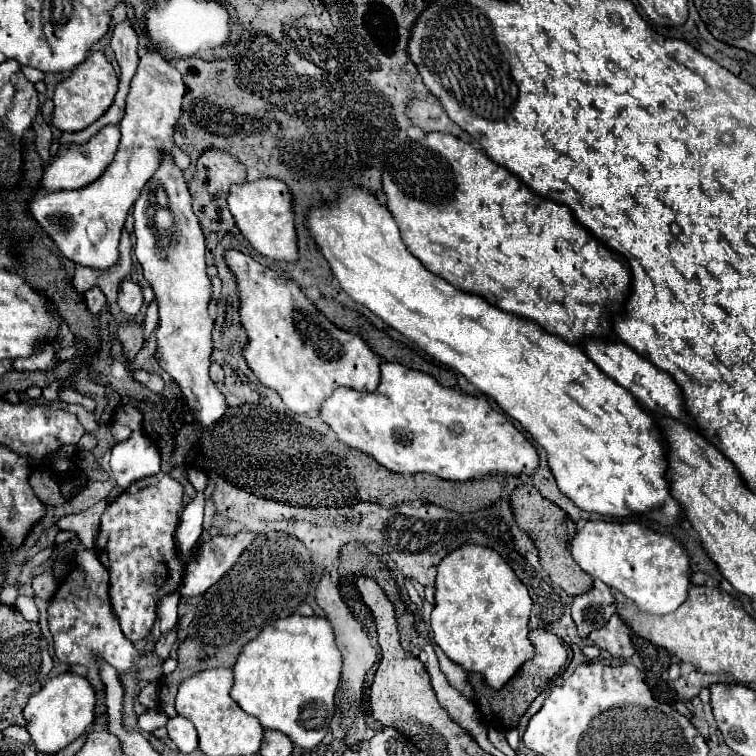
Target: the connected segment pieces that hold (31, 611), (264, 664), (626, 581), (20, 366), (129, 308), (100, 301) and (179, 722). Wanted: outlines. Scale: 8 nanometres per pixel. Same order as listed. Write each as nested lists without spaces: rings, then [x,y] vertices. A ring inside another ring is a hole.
[[[17,596],[17,602],[15,602],[15,608],[23,614],[23,618],[27,622],[33,622],[33,624],[39,624],[39,610],[33,602],[31,596]]]
[[[293,614],[267,626],[265,632],[261,632],[241,650],[233,668],[235,684],[231,696],[239,704],[239,708],[255,716],[265,730],[279,730],[287,734],[295,746],[311,750],[329,734],[329,724],[335,714],[335,692],[341,682],[341,666],[343,658],[339,648],[335,646],[335,634],[329,620]]]
[[[589,520],[577,530],[569,544],[573,560],[591,576],[631,598],[639,610],[669,614],[689,594],[689,558],[685,548],[671,536],[657,534],[635,522]]]
[[[49,346],[49,350],[41,350],[41,354],[33,354],[33,358],[19,358],[17,362],[13,362],[15,370],[49,370],[53,368],[55,362],[55,350],[53,346]]]
[[[123,280],[119,284],[119,298],[117,298],[119,308],[129,314],[129,316],[137,316],[141,306],[143,306],[143,294],[141,294],[141,286],[131,282],[131,280]]]
[[[97,286],[89,288],[83,296],[85,296],[85,304],[87,304],[87,308],[89,308],[93,314],[101,312],[101,310],[103,310],[103,306],[105,306],[105,302],[107,302],[105,294],[103,294],[103,292],[101,292],[101,288],[97,288]]]
[[[175,716],[167,722],[167,732],[169,732],[169,738],[177,744],[177,748],[183,752],[183,754],[189,754],[193,750],[197,750],[199,742],[197,742],[197,730],[195,726],[187,720],[187,718],[181,718],[181,716]]]

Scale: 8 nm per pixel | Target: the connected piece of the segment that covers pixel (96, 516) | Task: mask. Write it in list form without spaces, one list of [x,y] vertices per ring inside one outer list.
[[[107,498],[99,500],[95,506],[87,508],[87,510],[77,513],[69,514],[65,518],[59,520],[59,528],[61,530],[73,530],[79,534],[81,542],[93,550],[93,542],[95,542],[95,536],[97,536],[97,530],[99,530],[99,520],[101,520],[101,514],[105,512],[107,508]]]

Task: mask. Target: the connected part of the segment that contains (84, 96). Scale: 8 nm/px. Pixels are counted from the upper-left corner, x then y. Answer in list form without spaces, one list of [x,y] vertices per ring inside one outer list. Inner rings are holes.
[[[91,52],[83,64],[79,64],[73,74],[65,80],[61,80],[53,94],[53,126],[57,126],[63,132],[77,132],[99,120],[109,106],[113,104],[113,98],[117,94],[117,74],[111,62],[105,58],[103,52]]]

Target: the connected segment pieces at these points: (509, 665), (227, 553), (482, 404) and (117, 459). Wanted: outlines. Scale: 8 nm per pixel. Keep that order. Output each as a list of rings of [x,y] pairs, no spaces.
[[[461,546],[453,550],[453,554],[447,554],[437,568],[435,588],[435,608],[429,622],[435,644],[465,672],[479,672],[489,688],[501,690],[501,686],[505,686],[535,654],[535,648],[529,642],[527,626],[531,612],[531,598],[527,588],[519,582],[509,564],[505,564],[505,560],[495,550],[485,546]]]
[[[239,532],[233,536],[217,534],[207,542],[201,542],[197,556],[185,570],[185,582],[181,584],[181,596],[197,596],[211,588],[241,556],[241,552],[255,538],[255,532]]]
[[[399,362],[381,364],[381,384],[373,394],[357,394],[355,390],[345,388],[335,390],[329,402],[325,402],[325,406],[321,408],[321,418],[331,426],[339,442],[371,454],[381,466],[391,472],[427,472],[443,480],[465,482],[496,473],[533,476],[539,468],[539,454],[535,446],[513,426],[507,416],[493,410],[487,398],[445,388],[433,376],[405,368]]]
[[[135,430],[129,440],[119,442],[111,450],[111,470],[121,488],[129,488],[135,480],[157,474],[159,450],[145,436],[145,432]]]

